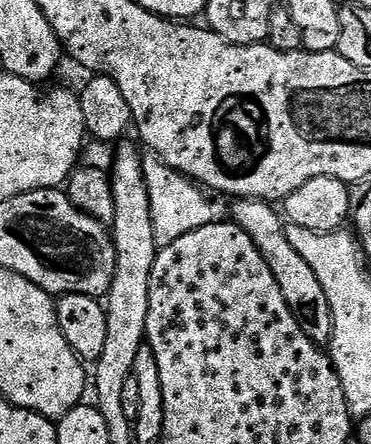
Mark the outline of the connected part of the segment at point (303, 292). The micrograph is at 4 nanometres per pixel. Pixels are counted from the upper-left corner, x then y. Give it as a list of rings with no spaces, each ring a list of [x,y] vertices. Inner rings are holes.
[[[237,199],[232,208],[231,219],[258,246],[262,258],[266,258],[266,266],[270,266],[270,274],[274,274],[274,282],[278,282],[278,290],[282,290],[282,298],[290,306],[290,314],[302,326],[302,334],[321,346],[331,345],[334,330],[334,314],[330,314],[330,302],[326,299],[326,290],[322,290],[322,282],[318,282],[318,274],[310,270],[310,265],[290,246],[290,238],[286,238],[286,224],[281,213],[276,212],[266,200]]]

